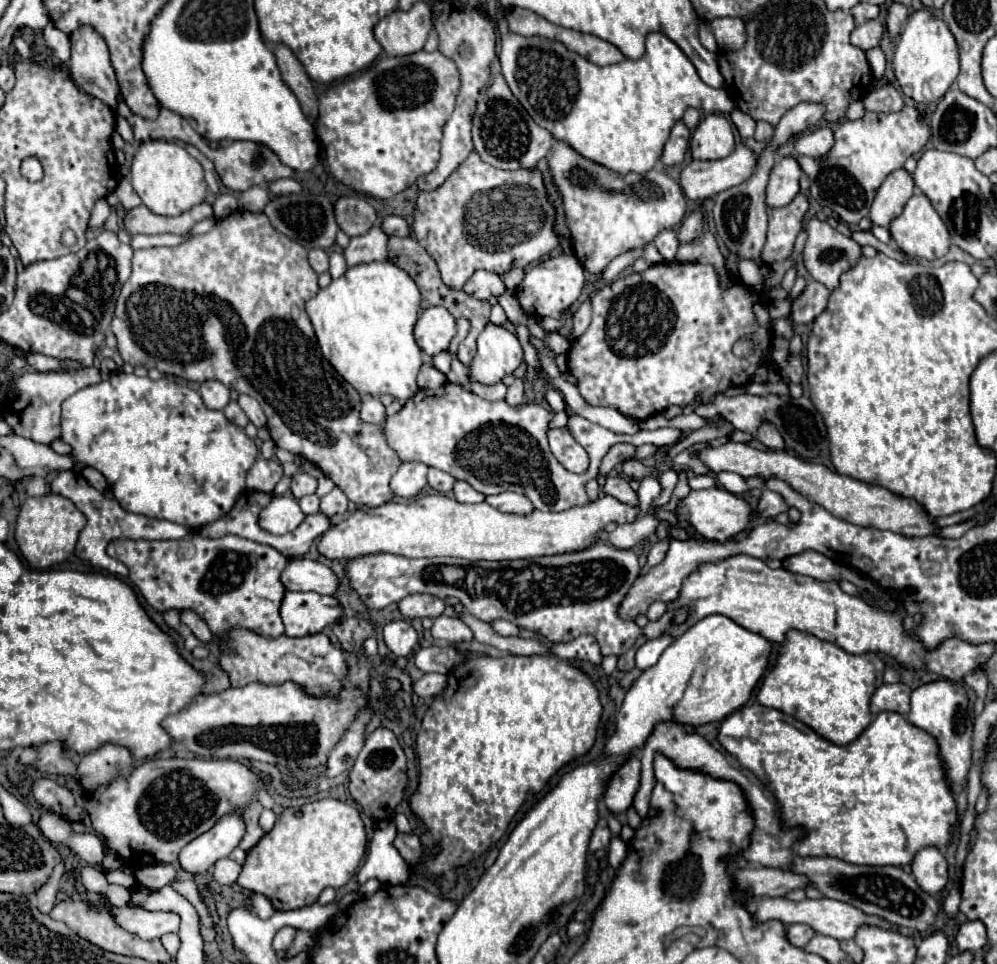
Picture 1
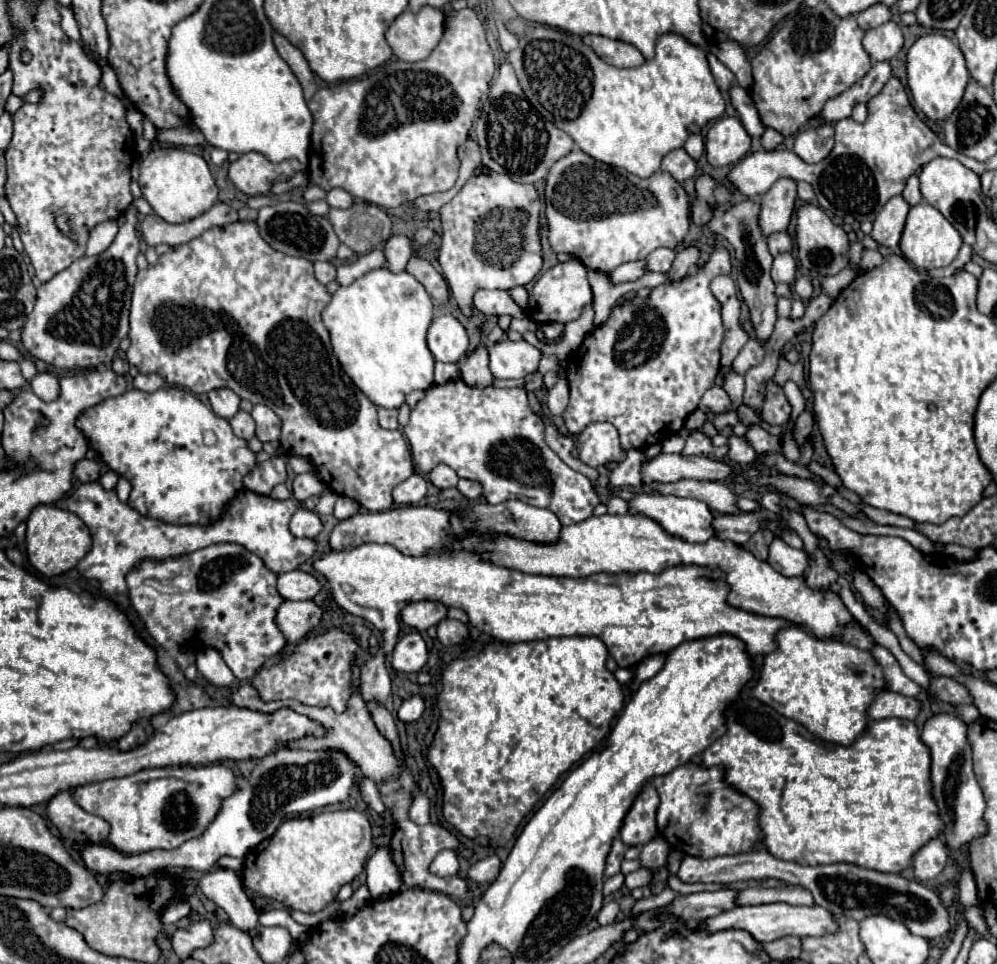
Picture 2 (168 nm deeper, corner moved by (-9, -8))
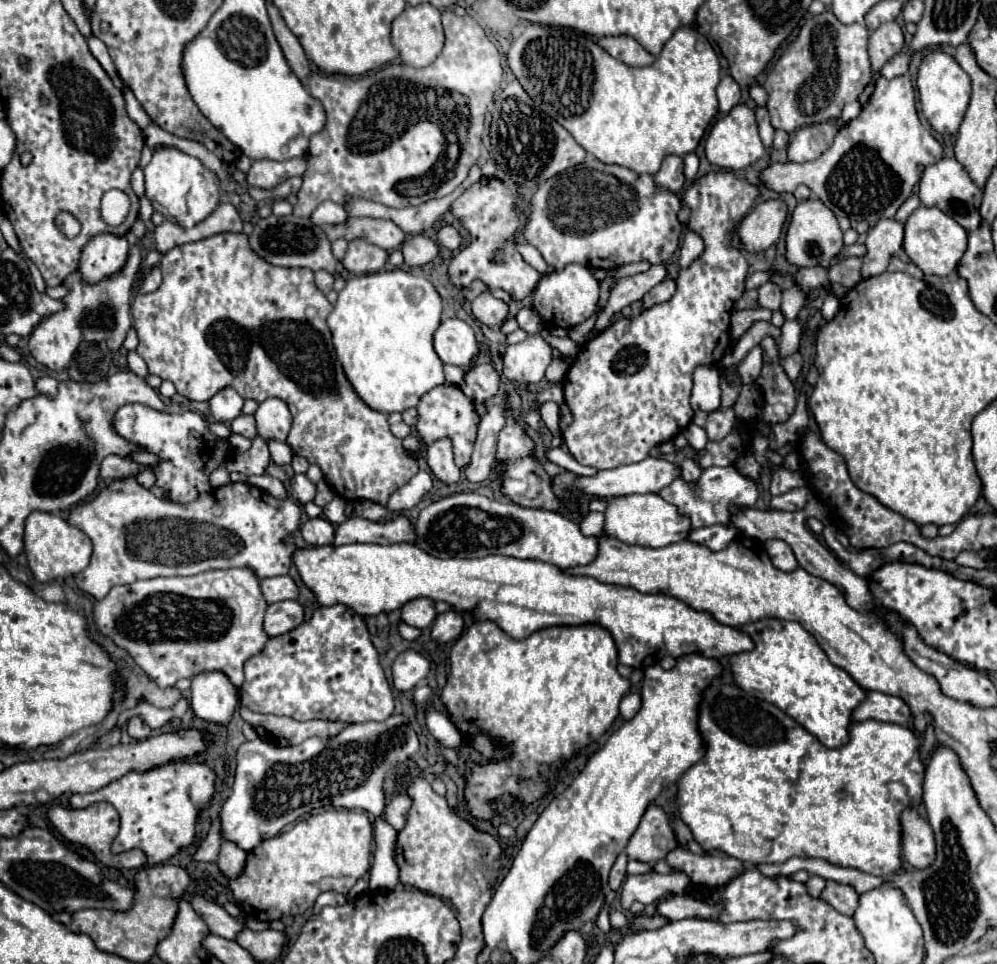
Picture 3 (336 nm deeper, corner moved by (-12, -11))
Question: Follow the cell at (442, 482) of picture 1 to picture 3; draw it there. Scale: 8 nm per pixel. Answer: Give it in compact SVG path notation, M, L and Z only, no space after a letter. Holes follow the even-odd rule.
M442 438L428 448L428 466L432 474L444 484L456 484L460 480L460 468L452 460L452 444L448 438Z

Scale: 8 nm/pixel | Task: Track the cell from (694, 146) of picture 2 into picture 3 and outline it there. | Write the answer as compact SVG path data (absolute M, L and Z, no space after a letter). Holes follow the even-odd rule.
M690 152L690 154L684 156L684 172L686 172L686 178L688 180L692 180L696 176L698 164L700 164L700 160L698 160L698 156L694 152Z

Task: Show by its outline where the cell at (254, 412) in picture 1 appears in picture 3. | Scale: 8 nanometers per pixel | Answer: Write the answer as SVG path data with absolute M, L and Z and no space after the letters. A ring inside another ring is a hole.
M278 398L264 400L256 410L256 430L258 436L264 438L266 442L272 440L284 442L290 432L290 424L292 424L290 410Z

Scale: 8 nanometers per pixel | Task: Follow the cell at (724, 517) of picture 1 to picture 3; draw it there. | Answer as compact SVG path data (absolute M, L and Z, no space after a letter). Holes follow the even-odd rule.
M630 494L630 496L612 498L604 516L606 516L604 532L622 540L622 542L626 542L626 544L662 548L662 546L686 540L692 532L690 518L680 514L674 504L666 502L658 494Z

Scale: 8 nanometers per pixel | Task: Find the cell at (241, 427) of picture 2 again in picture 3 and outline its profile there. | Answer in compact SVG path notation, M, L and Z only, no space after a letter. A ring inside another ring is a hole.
M240 414L236 420L232 420L232 432L246 436L246 438L254 438L256 436L256 424L254 424L254 416L246 416Z

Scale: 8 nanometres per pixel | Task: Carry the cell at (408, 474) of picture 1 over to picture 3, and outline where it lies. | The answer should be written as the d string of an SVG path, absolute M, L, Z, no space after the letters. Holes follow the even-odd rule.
M418 472L406 486L398 488L390 496L388 510L392 510L392 512L406 512L406 510L414 508L422 500L422 496L426 492L430 492L430 488L432 488L430 474L428 472Z

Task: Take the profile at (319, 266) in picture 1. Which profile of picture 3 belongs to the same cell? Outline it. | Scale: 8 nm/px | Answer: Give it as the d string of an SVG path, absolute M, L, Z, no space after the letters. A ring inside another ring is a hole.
M318 270L318 272L314 272L314 276L316 276L316 286L318 286L324 294L328 294L328 292L332 290L334 276L332 276L330 272L326 272L326 270Z

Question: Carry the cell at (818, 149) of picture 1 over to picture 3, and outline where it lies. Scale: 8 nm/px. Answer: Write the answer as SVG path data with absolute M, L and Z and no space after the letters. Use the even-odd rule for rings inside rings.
M822 122L800 128L792 142L788 144L788 160L792 162L812 162L824 154L838 134L834 122Z

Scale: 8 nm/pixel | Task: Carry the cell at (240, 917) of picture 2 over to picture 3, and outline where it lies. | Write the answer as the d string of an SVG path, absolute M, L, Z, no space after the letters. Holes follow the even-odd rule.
M222 842L220 848L220 858L218 858L218 868L222 872L222 876L226 876L228 880L234 880L242 874L244 862L246 862L246 852L240 850L234 842Z

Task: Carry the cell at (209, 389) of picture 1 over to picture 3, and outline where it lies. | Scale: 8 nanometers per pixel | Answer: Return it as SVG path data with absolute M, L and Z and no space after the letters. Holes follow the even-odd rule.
M224 388L210 398L210 412L216 422L232 422L242 414L244 400L238 396L236 390Z

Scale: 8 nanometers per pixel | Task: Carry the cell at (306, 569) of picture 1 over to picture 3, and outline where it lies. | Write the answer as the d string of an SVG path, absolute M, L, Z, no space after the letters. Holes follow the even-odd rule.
M288 574L276 576L276 578L264 578L262 590L264 590L264 598L268 602L282 602L282 600L296 600L298 598L298 586Z

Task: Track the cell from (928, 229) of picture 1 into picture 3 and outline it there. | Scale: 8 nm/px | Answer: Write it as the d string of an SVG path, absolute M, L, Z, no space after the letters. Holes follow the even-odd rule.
M920 204L910 218L906 220L906 232L904 232L904 252L908 258L926 274L936 274L936 276L948 276L950 272L956 270L960 258L966 252L968 244L968 234L966 230L954 222L950 216L946 216L938 208L928 208Z

